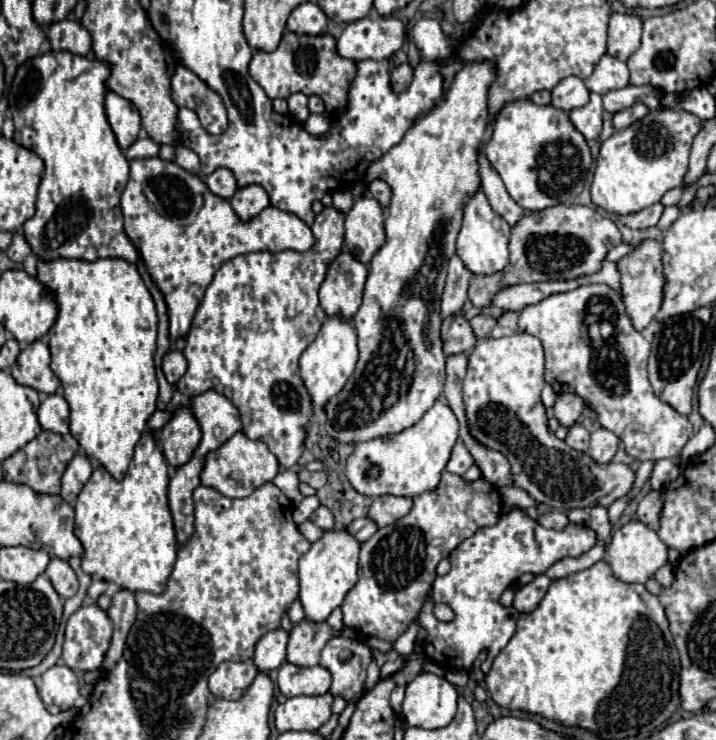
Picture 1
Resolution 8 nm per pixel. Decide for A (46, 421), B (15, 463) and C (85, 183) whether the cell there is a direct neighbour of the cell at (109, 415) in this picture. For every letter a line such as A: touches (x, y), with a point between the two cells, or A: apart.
A: touches (69, 409)
B: touches (76, 440)
C: touches (87, 259)

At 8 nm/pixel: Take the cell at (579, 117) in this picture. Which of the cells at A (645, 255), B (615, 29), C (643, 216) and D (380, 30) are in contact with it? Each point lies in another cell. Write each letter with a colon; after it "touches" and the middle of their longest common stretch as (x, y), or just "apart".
A: apart
B: apart
C: apart
D: apart

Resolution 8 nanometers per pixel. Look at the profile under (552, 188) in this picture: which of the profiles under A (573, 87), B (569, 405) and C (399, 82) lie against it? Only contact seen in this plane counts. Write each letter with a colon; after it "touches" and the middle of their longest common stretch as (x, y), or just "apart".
A: touches (559, 108)
B: apart
C: apart

